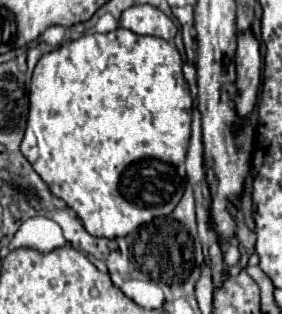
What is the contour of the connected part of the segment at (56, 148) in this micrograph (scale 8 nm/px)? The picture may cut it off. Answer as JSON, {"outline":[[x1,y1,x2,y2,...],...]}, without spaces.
{"outline":[[117,28,107,34,85,34,79,40,73,40,49,54,45,54,35,70,31,80,31,92,29,92,29,120,25,138,21,142,21,154,31,162,33,170,43,178,43,182,49,186,49,190,61,198,75,214,83,220,85,230,91,236,103,236,103,238,117,238,127,236,135,228,139,228,145,222,151,222,153,218,167,216,175,210,179,204,183,190,187,186,187,174,185,174,185,154,189,146,189,134,191,134,191,94,189,86,181,72,183,60,181,54,175,50,175,46,163,38,155,36,139,36,133,34,127,28]]}

